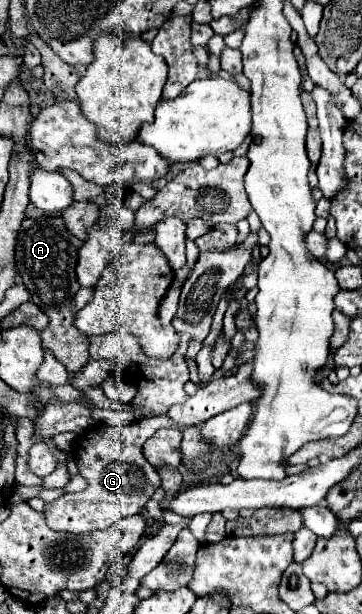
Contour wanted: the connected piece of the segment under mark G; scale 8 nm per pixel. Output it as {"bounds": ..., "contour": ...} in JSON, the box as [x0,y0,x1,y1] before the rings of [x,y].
{"bounds":[45,415,177,535],"contour":[[[167,415],[145,417],[125,427],[96,427],[78,436],[77,463],[87,487],[79,493],[63,493],[57,501],[45,505],[47,525],[53,531],[85,535],[97,529],[109,529],[115,521],[145,513],[153,491],[161,485],[157,469],[143,457],[143,443],[161,427],[177,427]]]}

